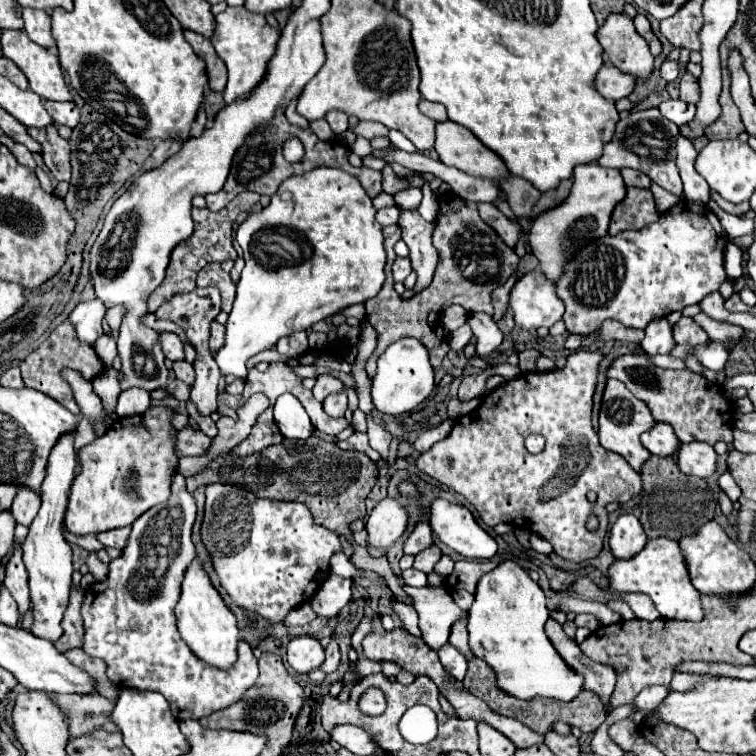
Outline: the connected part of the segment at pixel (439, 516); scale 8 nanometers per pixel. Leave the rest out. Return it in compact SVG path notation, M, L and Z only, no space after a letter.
M443 498L431 502L431 528L437 538L465 558L491 558L497 542L475 522L473 514Z

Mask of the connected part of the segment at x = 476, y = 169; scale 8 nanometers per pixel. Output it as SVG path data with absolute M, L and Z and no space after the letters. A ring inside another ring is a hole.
M447 120L439 122L435 130L435 150L443 164L455 166L469 176L485 176L497 186L501 180L511 176L505 168L505 162L487 146L483 146L467 128Z

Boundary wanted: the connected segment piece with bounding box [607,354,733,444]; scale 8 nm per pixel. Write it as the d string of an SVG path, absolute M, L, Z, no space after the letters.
M627 354L627 356L617 356L611 362L611 366L607 368L607 378L621 380L635 398L647 404L655 420L661 420L673 426L681 442L699 440L699 442L715 444L717 440L723 440L731 444L733 430L731 430L729 418L733 416L733 406L723 396L723 388L719 388L719 384L705 380L701 374L695 374L687 368L663 370L663 368L649 364L643 358Z

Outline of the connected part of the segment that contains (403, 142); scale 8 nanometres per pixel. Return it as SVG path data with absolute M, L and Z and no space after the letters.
M389 132L389 140L393 146L397 146L405 152L417 152L417 148L413 148L413 142L409 142L401 132Z

